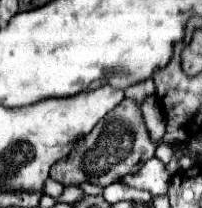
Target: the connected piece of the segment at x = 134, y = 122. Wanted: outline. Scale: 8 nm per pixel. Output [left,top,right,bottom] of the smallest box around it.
[51,99,155,187]

